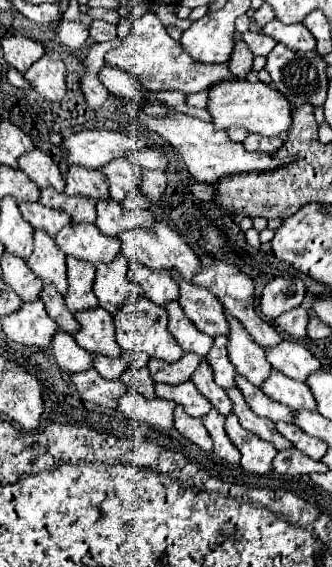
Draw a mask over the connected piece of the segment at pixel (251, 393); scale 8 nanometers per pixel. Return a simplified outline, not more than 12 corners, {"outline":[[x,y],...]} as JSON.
{"outline":[[235,376],[245,402],[257,416],[293,422],[285,404],[267,398],[243,376]]}

